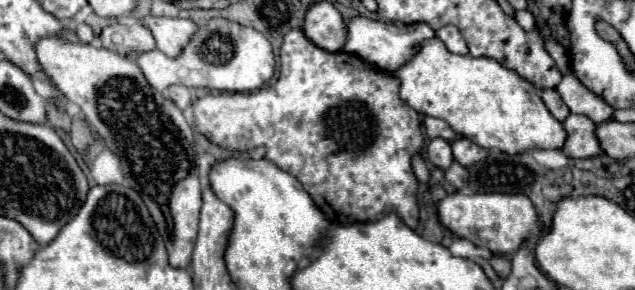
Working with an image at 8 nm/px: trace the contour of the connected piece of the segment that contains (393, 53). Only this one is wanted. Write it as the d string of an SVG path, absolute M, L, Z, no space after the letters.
M356 16L356 18L348 20L348 40L346 40L344 50L350 54L356 54L358 58L366 60L368 64L394 72L394 70L402 68L406 62L410 62L414 58L414 54L420 50L420 44L430 38L434 38L434 30L424 22L398 26L392 22L368 20L364 16Z

